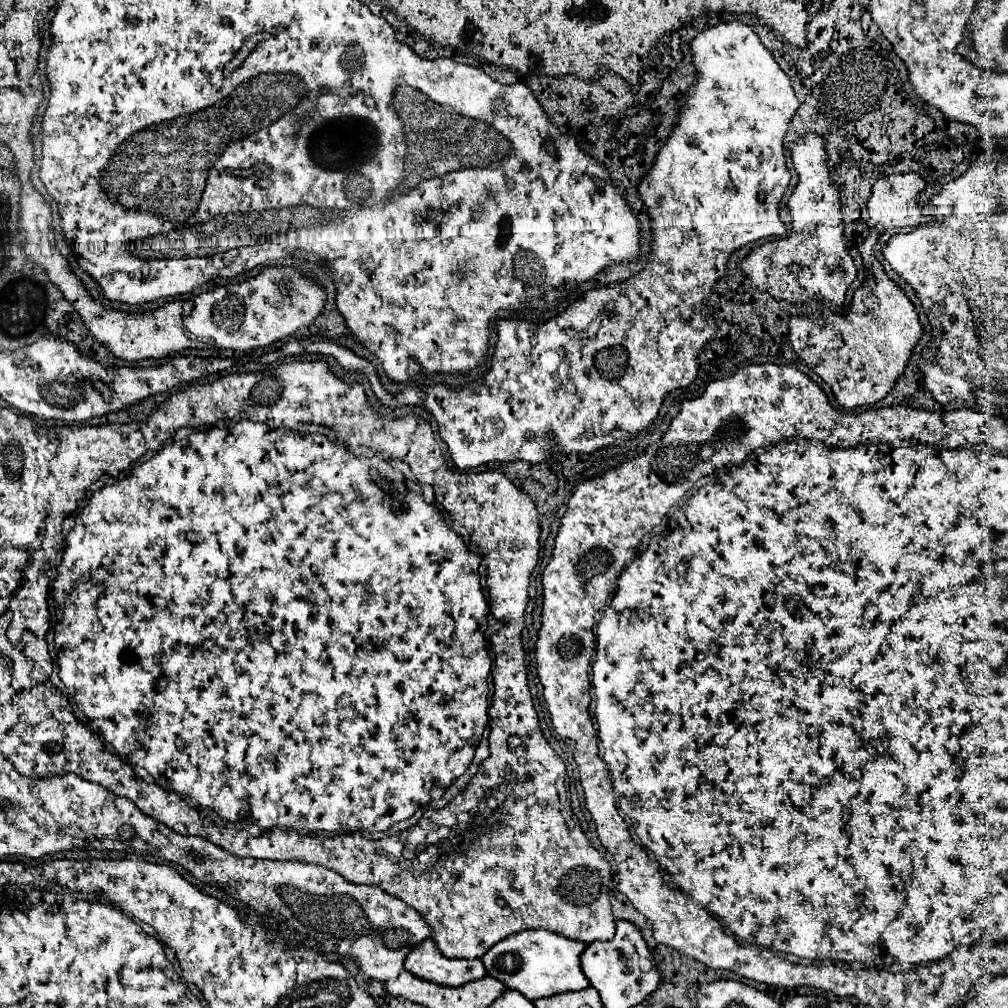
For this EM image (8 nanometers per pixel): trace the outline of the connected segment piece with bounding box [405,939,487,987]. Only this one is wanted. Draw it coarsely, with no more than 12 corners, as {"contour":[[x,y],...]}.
{"contour":[[433,939],[411,951],[405,969],[461,987],[487,975],[481,959],[447,959]]}

